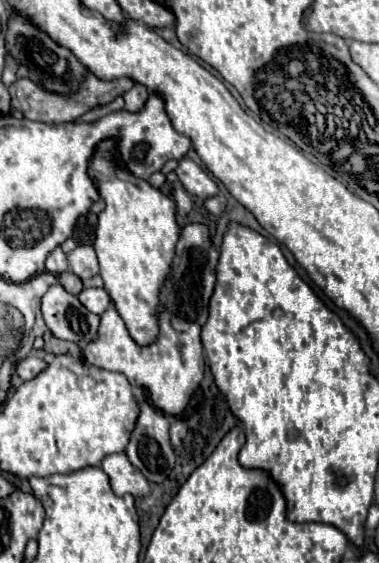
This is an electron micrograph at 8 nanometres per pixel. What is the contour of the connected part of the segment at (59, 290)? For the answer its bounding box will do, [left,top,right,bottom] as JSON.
[42,285,100,343]

